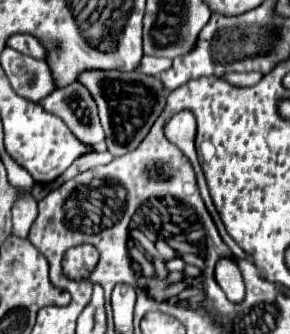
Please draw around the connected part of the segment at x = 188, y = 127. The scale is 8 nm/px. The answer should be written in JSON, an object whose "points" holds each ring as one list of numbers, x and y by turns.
{"points":[[182,110,182,112,174,114,174,118,170,118,170,122,166,124,166,138,168,138,172,144,176,144,190,160,196,174,200,195,206,204,210,204,210,206,206,206,206,208,212,216,222,238,222,236,226,236,227,231,213,204,196,148,194,148,196,130,197,123,194,114,190,114,190,110]]}

